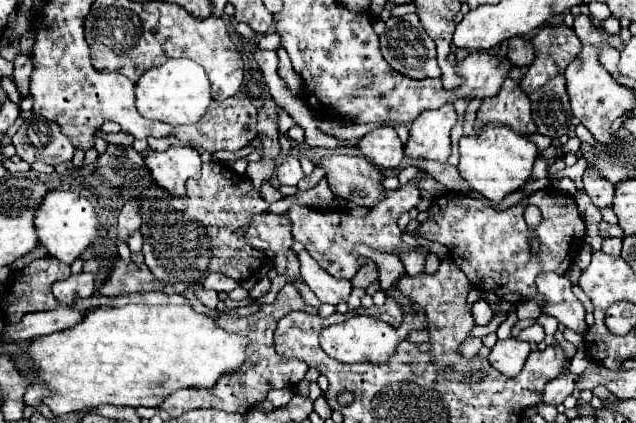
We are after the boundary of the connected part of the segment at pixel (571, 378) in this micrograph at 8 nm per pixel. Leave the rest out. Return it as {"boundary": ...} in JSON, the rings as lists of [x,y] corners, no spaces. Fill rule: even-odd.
{"boundary":[[[566,374],[566,376],[558,376],[556,380],[552,380],[550,384],[546,384],[544,392],[542,392],[542,404],[552,404],[552,406],[560,406],[564,402],[564,398],[568,394],[572,394],[576,382],[580,376],[576,374]]]}

